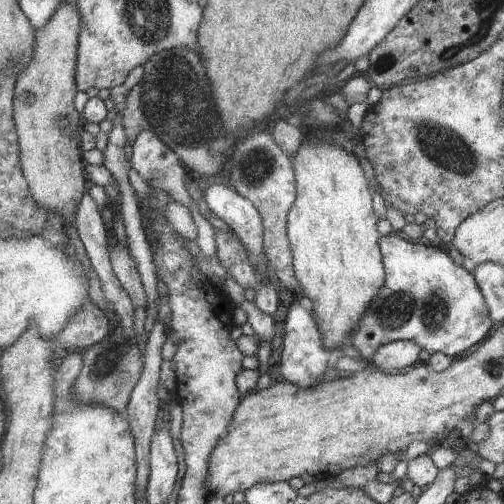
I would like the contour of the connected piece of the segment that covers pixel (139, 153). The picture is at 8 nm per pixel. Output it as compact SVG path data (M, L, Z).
M143 130L129 147L128 161L150 187L166 191L178 203L189 207L187 175L178 155L153 132Z

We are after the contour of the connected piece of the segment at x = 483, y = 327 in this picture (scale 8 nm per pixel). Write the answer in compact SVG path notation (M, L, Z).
M395 232L380 237L379 249L384 257L384 286L368 306L359 328L347 342L355 346L364 359L372 360L381 346L394 341L416 342L421 349L425 348L430 354L439 352L454 359L462 356L462 352L468 350L470 346L487 338L495 323L491 319L483 294L473 274L452 261L448 252L443 251L442 248L408 242L398 237Z

